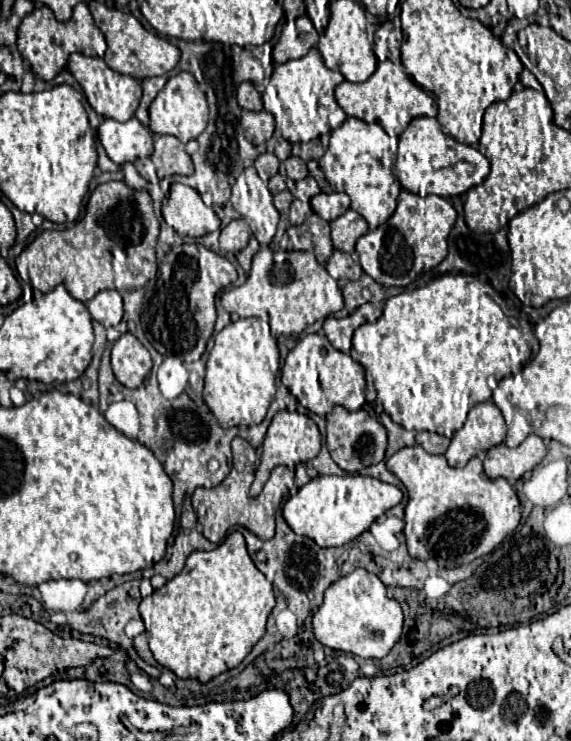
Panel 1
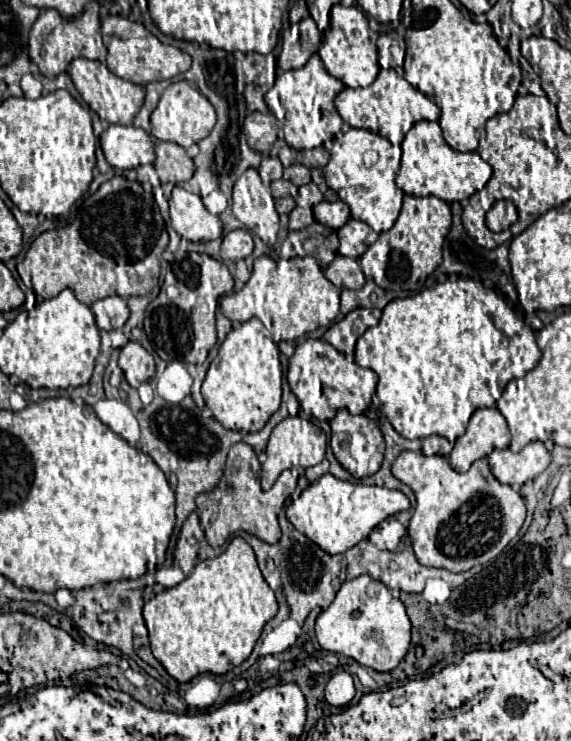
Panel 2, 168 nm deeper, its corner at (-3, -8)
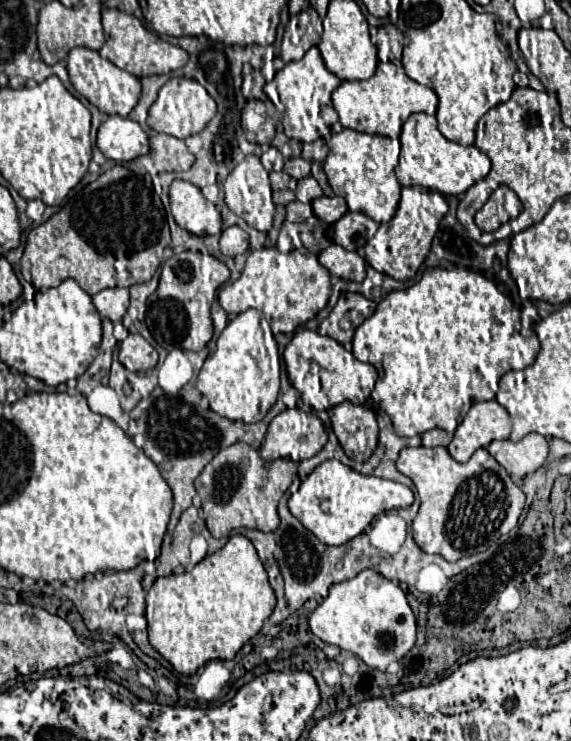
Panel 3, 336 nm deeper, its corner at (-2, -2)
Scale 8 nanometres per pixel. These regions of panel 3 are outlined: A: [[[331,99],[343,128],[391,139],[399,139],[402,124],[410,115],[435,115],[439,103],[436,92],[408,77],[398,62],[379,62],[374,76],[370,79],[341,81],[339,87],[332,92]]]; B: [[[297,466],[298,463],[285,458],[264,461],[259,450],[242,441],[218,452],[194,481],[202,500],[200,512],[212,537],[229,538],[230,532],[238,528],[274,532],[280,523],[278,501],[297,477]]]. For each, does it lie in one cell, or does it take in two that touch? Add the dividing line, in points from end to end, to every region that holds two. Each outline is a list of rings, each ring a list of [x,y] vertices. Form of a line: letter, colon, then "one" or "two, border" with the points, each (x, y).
A: one
B: one

